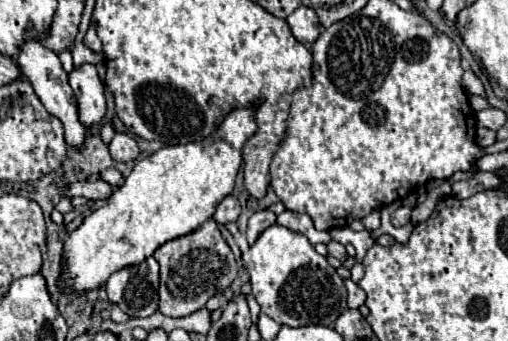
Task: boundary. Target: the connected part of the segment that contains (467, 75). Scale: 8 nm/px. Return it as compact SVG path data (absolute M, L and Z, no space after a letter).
M466 69L466 71L464 71L462 87L464 87L470 95L482 95L482 97L484 97L484 87L482 87L482 83L478 81L478 77L476 77L470 69Z

